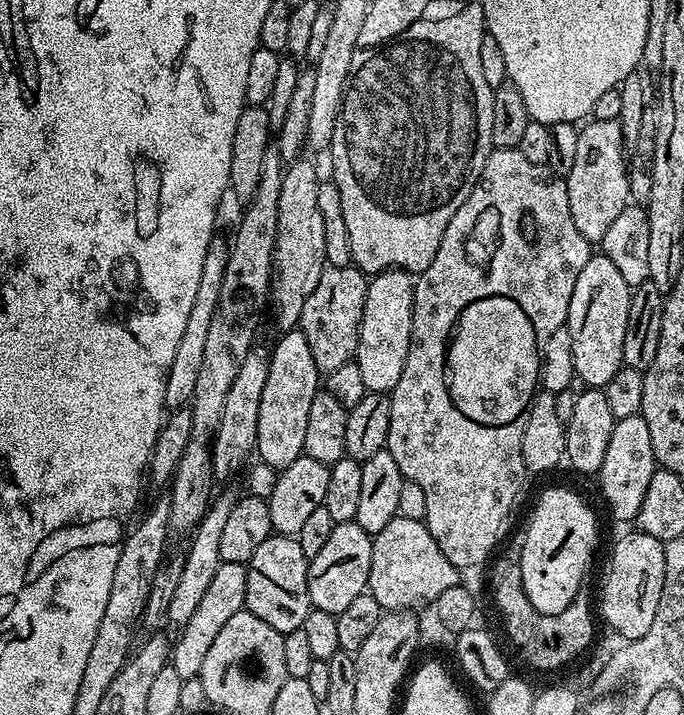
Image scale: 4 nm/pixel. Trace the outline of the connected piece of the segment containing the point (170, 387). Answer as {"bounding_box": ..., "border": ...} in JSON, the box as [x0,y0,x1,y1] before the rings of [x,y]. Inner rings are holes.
{"bounding_box":[164,234,229,410],"border":[[[220,234],[213,235],[212,241],[208,243],[206,259],[202,261],[202,279],[198,281],[198,294],[194,298],[193,308],[190,309],[190,318],[186,318],[186,331],[178,341],[178,350],[174,354],[174,362],[166,378],[164,402],[169,409],[177,410],[185,407],[194,394],[194,386],[198,382],[198,373],[206,351],[206,334],[210,330],[210,318],[214,318],[218,294],[222,294],[222,274],[226,274],[229,247],[229,241],[223,240]]]}

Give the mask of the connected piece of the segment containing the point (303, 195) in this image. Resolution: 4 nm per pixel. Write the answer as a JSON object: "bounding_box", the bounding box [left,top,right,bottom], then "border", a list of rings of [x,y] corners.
{"bounding_box":[270,158,326,330],"border":[[[297,158],[283,169],[284,177],[282,178],[282,194],[278,194],[278,224],[276,230],[276,249],[272,263],[278,269],[275,273],[274,279],[270,284],[270,308],[276,311],[276,324],[280,330],[292,330],[300,323],[300,315],[302,314],[302,306],[306,302],[306,298],[310,294],[310,290],[314,290],[314,286],[318,286],[318,278],[322,278],[326,261],[324,258],[324,251],[326,250],[326,230],[322,230],[322,214],[318,210],[318,177],[316,177],[316,168],[310,161],[304,160],[305,158]]]}

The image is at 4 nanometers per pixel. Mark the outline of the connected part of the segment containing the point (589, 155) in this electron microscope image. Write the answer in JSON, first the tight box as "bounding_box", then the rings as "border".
{"bounding_box":[566,118,630,242],"border":[[[592,118],[583,127],[578,131],[578,150],[574,157],[574,166],[570,166],[570,174],[566,178],[570,214],[582,238],[599,242],[606,234],[606,229],[614,223],[614,218],[618,218],[618,214],[622,214],[622,210],[630,202],[626,149],[619,120]]]}

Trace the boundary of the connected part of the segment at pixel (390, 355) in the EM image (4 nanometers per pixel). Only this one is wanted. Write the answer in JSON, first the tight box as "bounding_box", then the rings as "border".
{"bounding_box":[354,268,413,393],"border":[[[398,268],[377,272],[369,279],[366,306],[362,310],[362,322],[358,326],[358,346],[354,359],[370,392],[391,393],[392,388],[398,386],[398,378],[402,378],[402,370],[406,366],[406,354],[410,350],[410,338],[412,337],[413,287],[413,277]]]}

